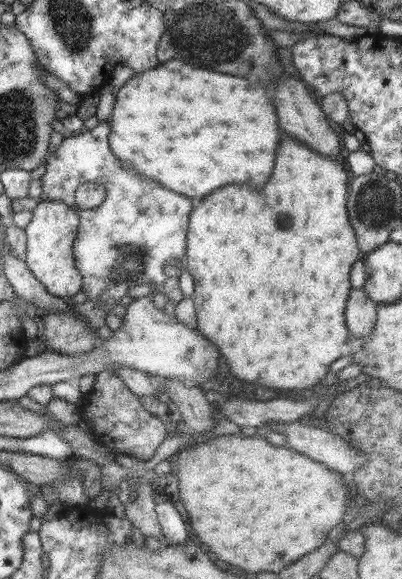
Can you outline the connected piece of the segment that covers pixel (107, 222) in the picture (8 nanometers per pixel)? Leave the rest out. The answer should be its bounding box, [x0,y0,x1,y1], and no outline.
[39,120,193,308]

